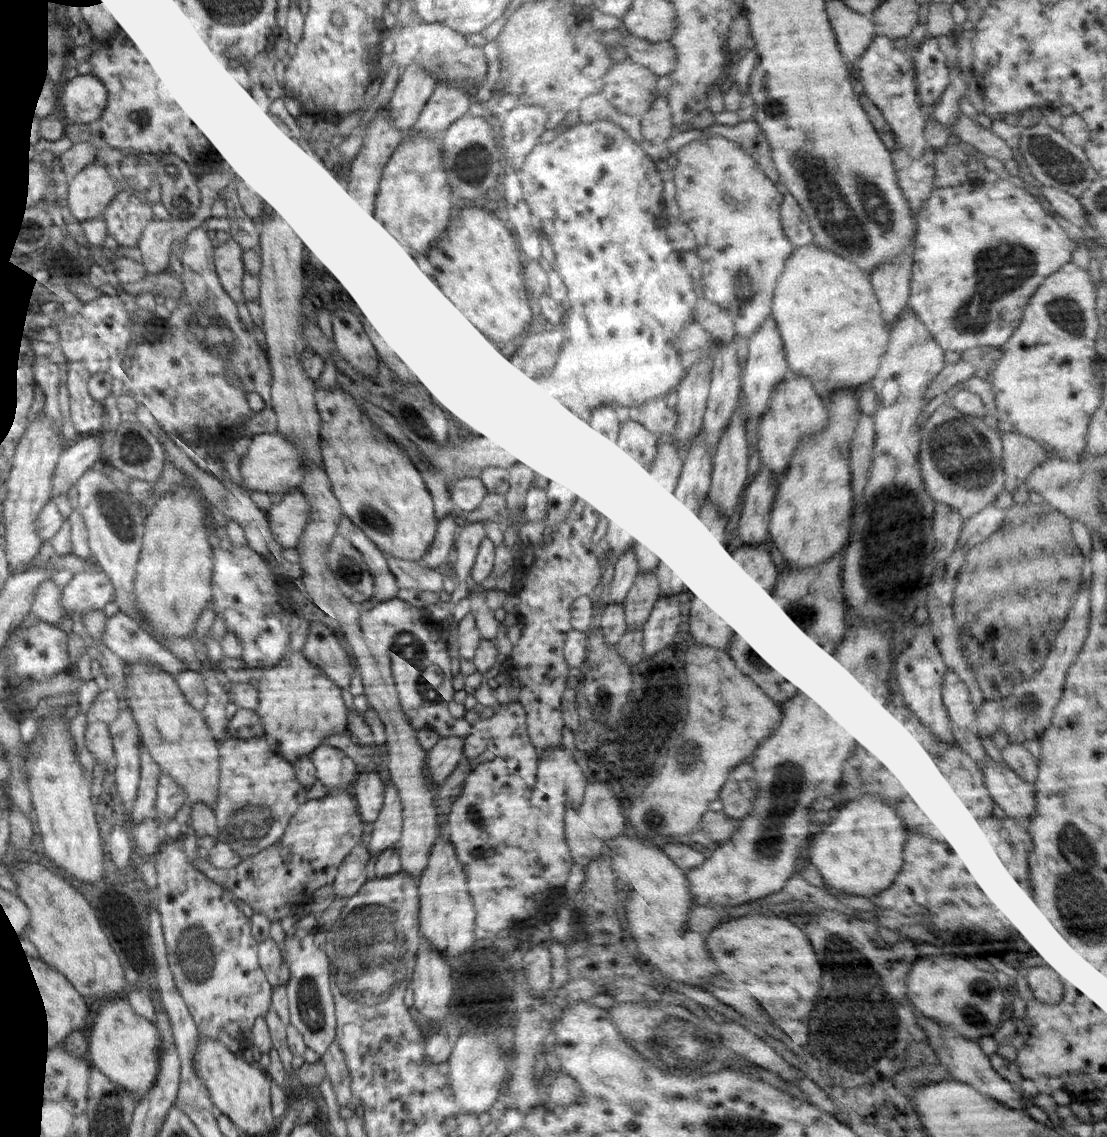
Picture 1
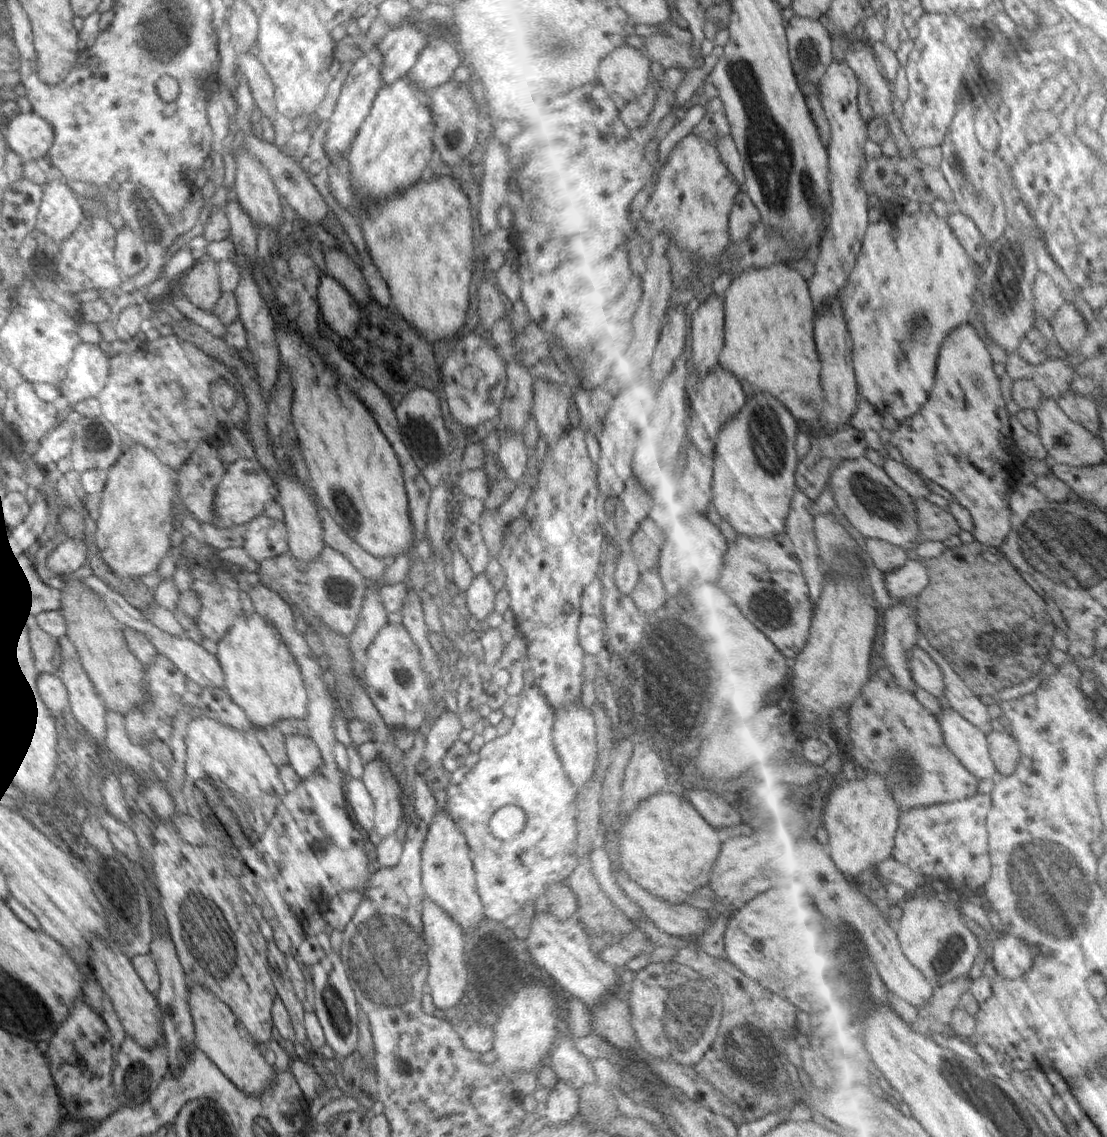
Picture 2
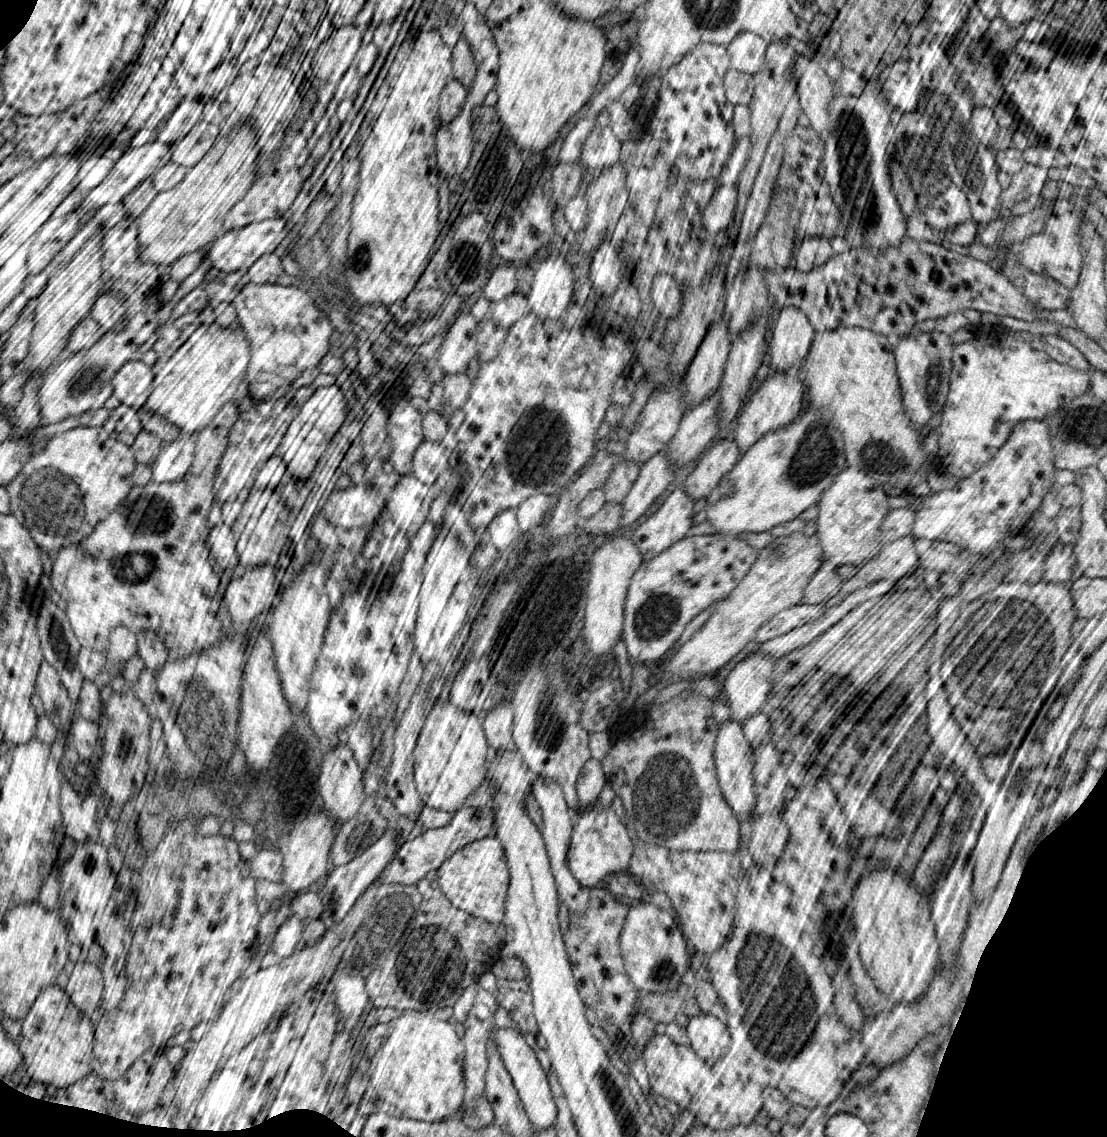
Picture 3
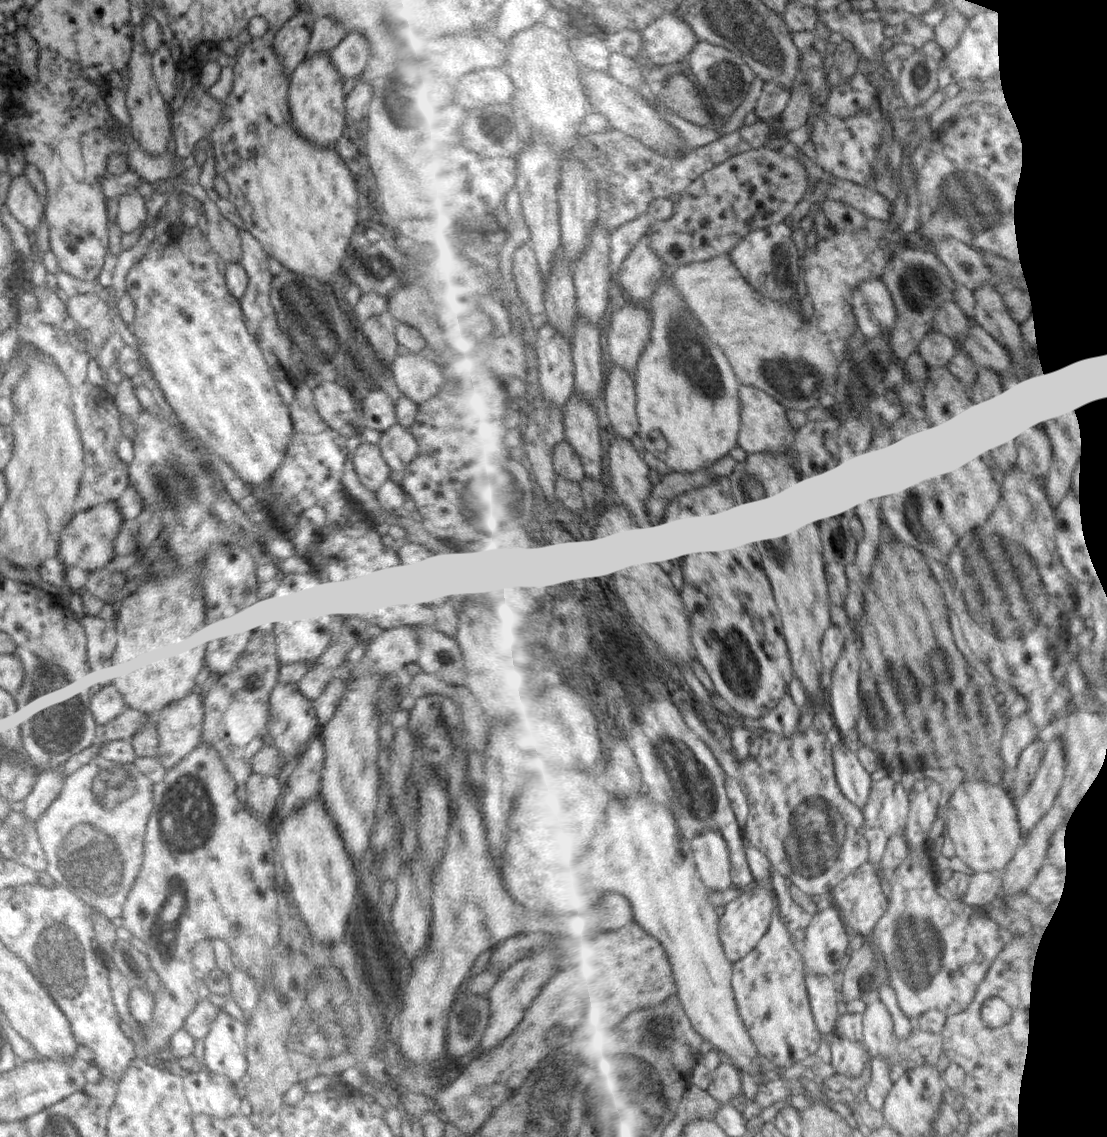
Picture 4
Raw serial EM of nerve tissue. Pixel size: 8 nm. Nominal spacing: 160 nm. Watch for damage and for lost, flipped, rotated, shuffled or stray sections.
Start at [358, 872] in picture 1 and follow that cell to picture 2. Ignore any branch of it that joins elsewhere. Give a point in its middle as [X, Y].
[340, 911]

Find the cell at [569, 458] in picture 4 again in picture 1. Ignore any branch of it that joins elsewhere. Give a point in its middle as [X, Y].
[640, 601]

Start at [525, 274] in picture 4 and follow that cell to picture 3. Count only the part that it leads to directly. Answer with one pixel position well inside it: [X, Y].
[722, 209]

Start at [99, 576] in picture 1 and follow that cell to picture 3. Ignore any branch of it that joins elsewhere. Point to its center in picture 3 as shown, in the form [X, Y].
[78, 383]

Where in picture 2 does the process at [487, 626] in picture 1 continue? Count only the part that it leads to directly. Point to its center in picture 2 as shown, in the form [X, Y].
[481, 599]

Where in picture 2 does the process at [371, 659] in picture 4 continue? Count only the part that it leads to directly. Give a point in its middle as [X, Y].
[444, 733]

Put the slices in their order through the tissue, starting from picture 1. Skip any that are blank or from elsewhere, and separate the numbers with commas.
1, 2, 3, 4

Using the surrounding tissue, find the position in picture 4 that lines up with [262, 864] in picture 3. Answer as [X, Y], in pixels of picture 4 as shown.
[374, 1083]

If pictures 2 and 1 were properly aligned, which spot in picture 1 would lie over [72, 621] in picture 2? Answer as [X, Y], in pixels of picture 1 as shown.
[123, 654]

